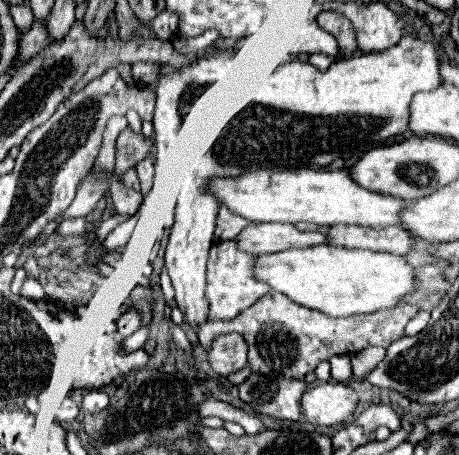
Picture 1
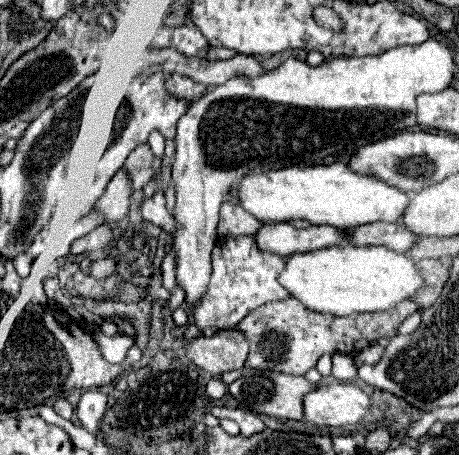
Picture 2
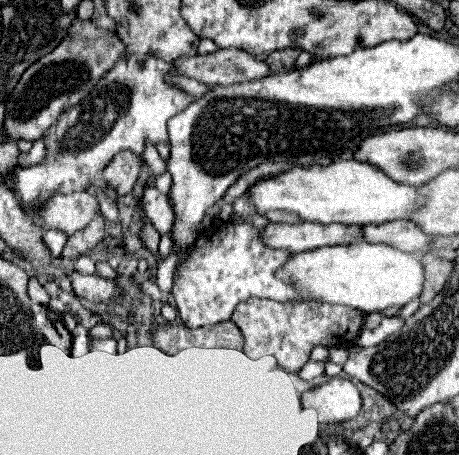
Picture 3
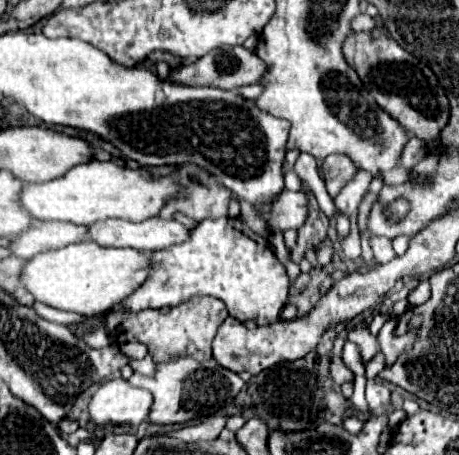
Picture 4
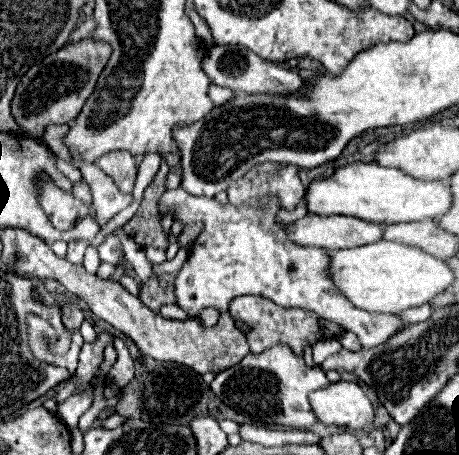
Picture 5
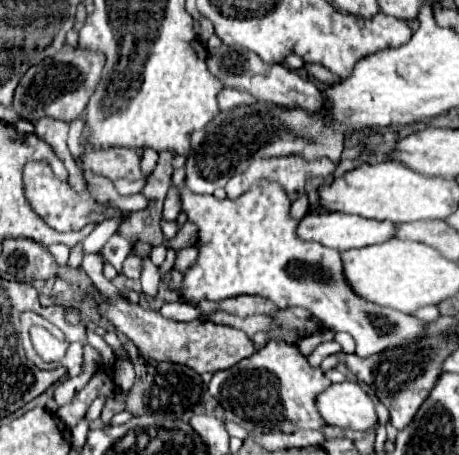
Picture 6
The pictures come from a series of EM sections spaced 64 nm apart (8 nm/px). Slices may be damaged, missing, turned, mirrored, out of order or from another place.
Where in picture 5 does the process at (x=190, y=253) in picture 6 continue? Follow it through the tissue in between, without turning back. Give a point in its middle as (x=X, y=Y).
(x=170, y=267)

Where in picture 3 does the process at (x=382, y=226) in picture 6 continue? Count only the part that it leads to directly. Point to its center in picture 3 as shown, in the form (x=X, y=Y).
(x=296, y=237)

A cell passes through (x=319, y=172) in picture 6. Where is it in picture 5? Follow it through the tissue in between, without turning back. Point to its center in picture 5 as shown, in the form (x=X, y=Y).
(x=284, y=179)

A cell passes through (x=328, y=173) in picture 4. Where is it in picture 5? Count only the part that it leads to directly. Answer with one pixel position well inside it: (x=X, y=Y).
(x=121, y=166)

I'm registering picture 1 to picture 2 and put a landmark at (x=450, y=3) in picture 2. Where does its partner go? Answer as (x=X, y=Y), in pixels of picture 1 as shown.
(x=445, y=2)

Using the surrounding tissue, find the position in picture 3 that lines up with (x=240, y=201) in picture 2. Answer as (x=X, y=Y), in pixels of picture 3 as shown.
(x=235, y=199)

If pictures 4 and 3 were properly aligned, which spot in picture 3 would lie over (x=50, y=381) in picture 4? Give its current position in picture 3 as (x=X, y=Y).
(x=408, y=381)

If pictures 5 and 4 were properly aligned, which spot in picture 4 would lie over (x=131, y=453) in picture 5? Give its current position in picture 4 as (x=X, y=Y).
(x=327, y=453)

